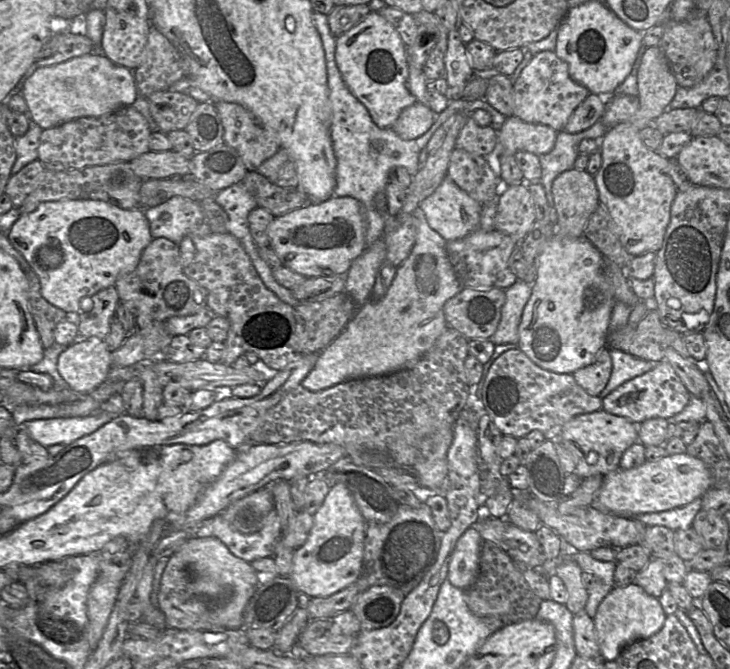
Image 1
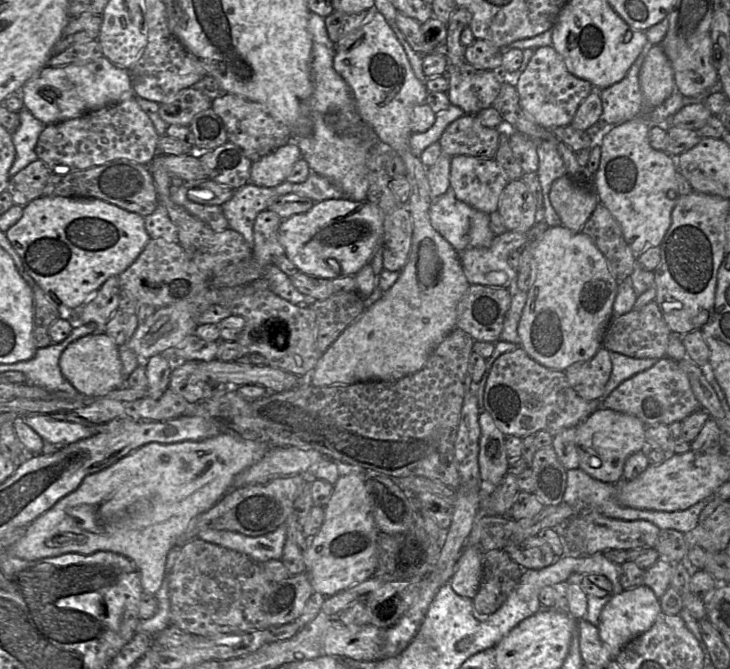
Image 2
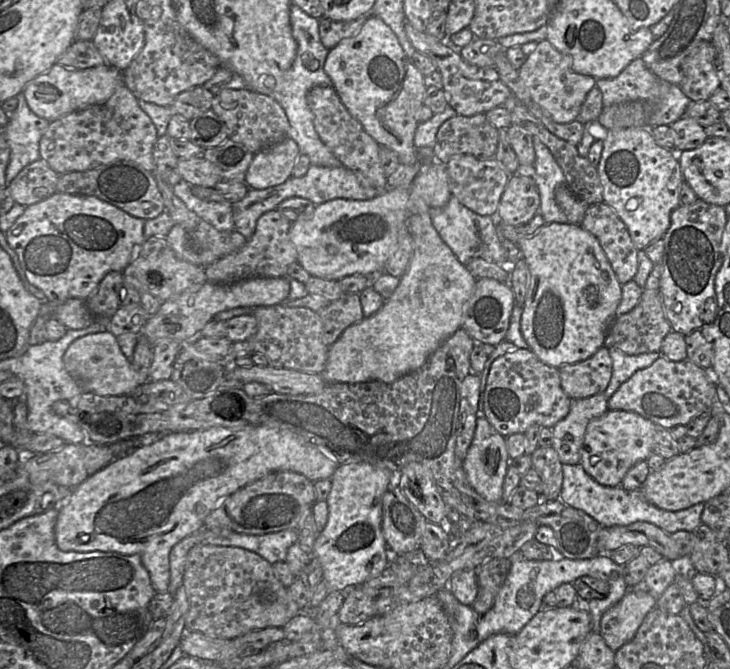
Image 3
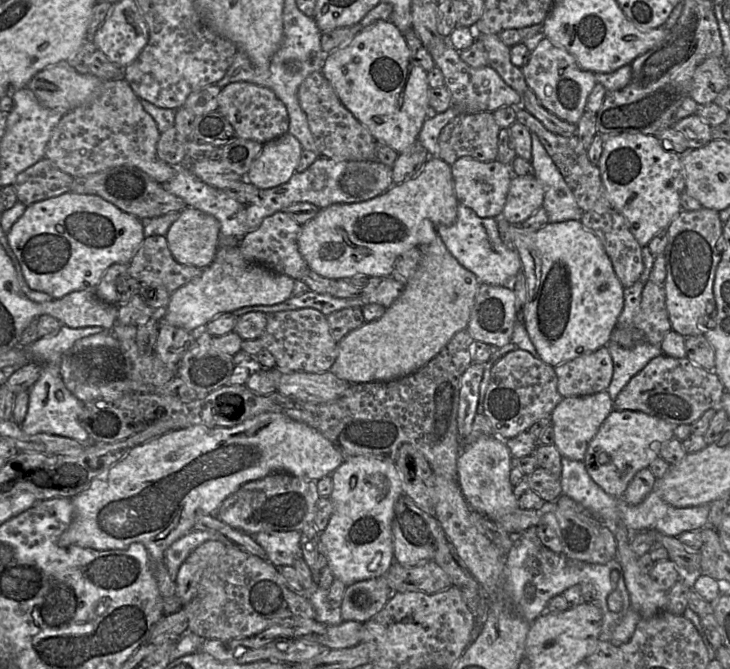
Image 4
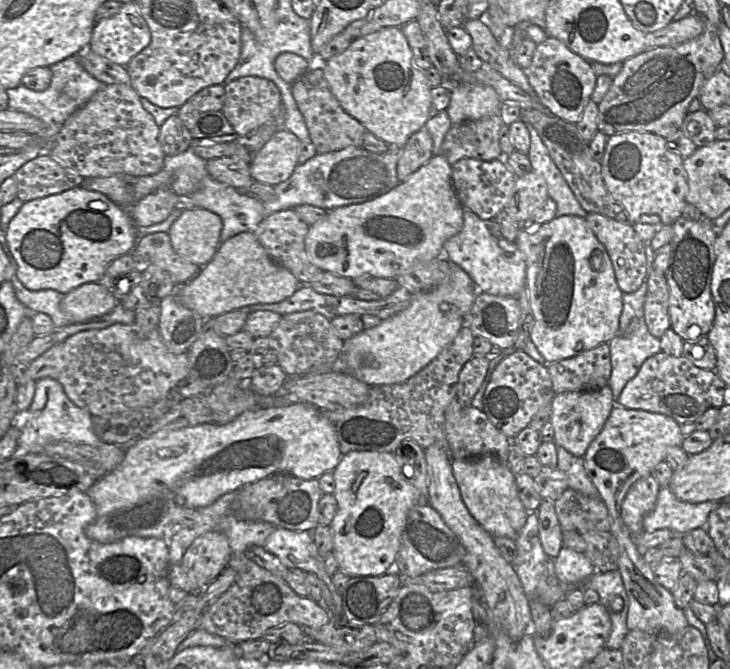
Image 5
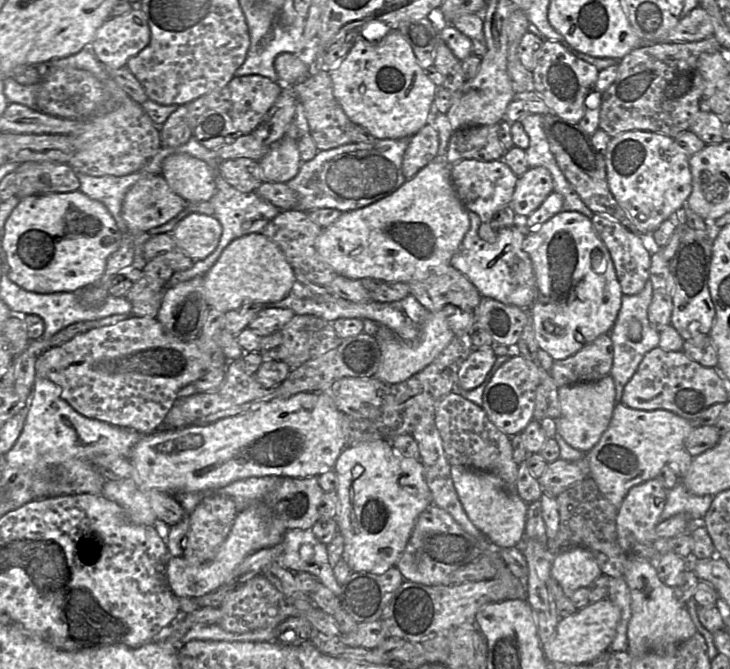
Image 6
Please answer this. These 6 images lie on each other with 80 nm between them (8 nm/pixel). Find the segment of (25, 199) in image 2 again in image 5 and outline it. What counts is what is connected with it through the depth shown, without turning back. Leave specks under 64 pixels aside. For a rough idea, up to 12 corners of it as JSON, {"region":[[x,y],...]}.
{"region":[[40,154],[16,173],[28,202],[79,187],[83,177]]}

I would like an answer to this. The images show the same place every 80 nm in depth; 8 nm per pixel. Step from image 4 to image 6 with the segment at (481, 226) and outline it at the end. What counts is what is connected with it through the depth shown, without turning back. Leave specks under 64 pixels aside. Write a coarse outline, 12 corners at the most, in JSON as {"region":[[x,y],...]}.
{"region":[[479,215],[451,264],[483,297],[529,309],[532,261],[527,217],[480,238]]}

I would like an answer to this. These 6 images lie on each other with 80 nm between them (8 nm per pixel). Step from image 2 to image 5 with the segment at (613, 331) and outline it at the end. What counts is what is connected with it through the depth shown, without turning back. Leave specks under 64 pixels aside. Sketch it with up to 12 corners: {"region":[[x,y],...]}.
{"region":[[655,268],[646,281],[644,318],[660,340],[670,328],[669,287]]}

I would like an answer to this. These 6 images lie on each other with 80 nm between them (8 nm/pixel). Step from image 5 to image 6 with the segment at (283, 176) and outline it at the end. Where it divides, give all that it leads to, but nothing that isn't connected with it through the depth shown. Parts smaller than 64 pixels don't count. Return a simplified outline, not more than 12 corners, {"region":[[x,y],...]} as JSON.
{"region":[[283,137],[258,162],[263,182],[287,183],[302,164]]}

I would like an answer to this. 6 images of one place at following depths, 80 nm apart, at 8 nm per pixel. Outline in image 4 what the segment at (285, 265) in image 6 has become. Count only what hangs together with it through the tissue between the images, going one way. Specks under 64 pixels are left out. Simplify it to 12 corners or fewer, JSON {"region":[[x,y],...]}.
{"region":[[239,245],[176,289],[160,320],[198,333],[223,313],[274,305],[295,279]]}

